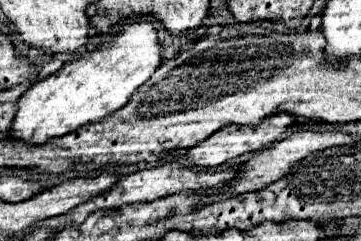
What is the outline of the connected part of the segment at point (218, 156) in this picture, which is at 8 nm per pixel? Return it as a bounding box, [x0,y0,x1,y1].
[188,115,294,169]

